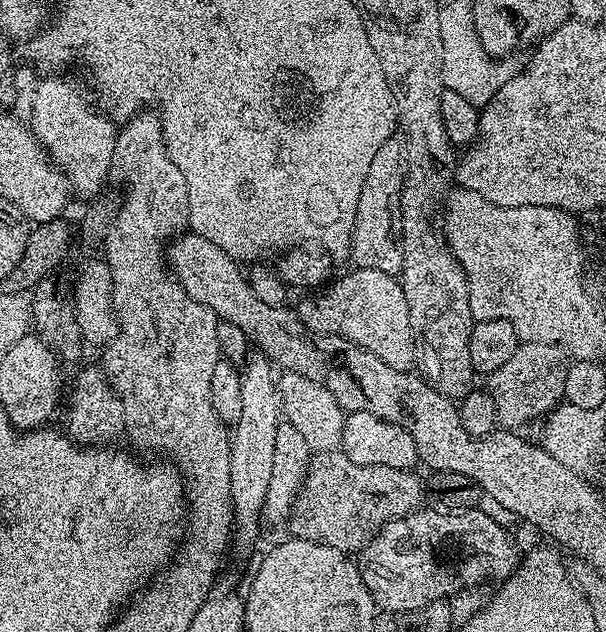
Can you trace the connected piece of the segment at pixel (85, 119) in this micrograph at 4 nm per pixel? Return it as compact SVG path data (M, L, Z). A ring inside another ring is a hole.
M47 76L47 79L36 88L35 95L31 98L29 129L35 135L35 139L42 144L43 149L47 151L52 162L65 175L72 191L76 195L80 194L81 197L90 199L92 196L98 195L100 193L98 190L102 188L103 182L108 181L107 173L113 160L113 144L115 143L117 126L106 113L100 112L98 114L87 103L86 96L69 79L55 77L59 76Z

